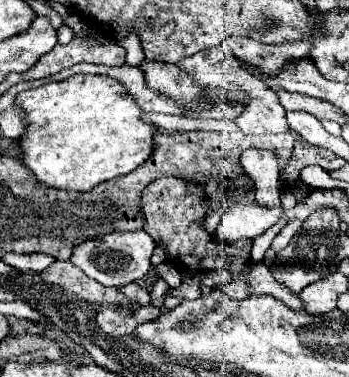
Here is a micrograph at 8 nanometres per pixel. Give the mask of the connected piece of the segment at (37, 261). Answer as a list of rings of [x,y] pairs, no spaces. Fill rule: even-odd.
[[[28,254],[28,270],[32,270],[32,272],[42,272],[42,270],[46,270],[52,262],[54,262],[56,258],[54,256],[50,256],[50,254]]]

